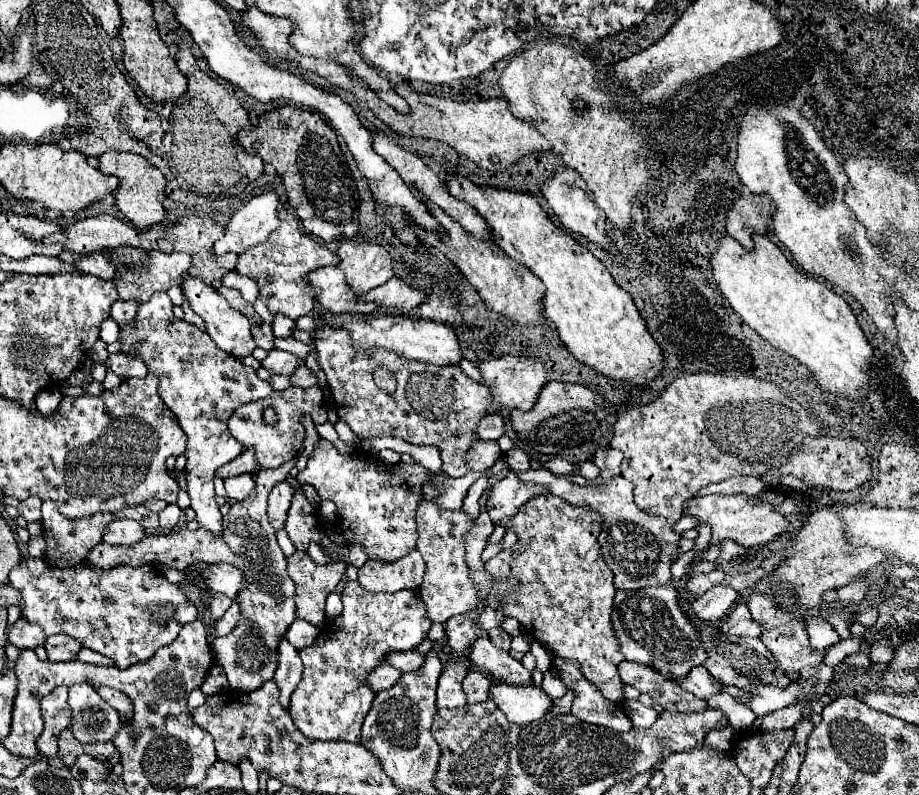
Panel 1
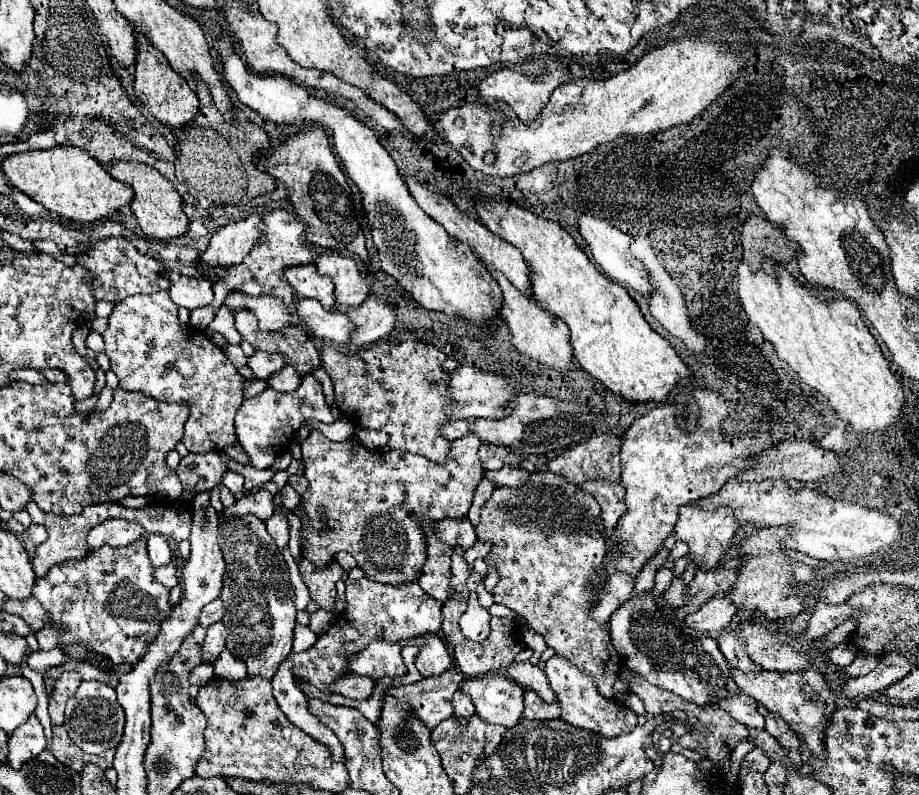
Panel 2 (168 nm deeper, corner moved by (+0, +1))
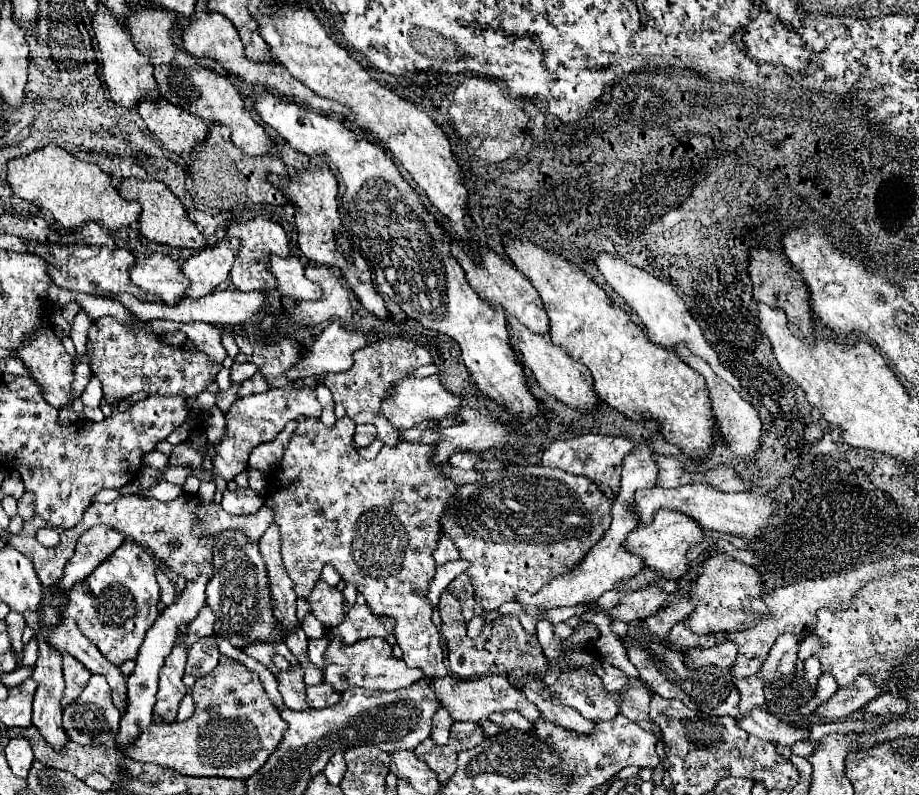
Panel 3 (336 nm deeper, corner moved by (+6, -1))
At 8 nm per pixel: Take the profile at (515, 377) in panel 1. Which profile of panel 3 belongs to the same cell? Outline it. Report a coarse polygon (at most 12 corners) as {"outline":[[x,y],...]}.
{"outline":[[438,375],[406,377],[384,403],[394,427],[450,427],[462,395]]}

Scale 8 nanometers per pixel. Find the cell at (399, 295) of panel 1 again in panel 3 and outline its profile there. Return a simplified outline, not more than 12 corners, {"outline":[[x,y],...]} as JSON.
{"outline":[[332,321],[286,375],[348,371],[366,333]]}

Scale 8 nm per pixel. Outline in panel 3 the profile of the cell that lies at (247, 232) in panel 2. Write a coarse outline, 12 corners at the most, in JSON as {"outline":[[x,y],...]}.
{"outline":[[226,237],[182,265],[192,281],[186,297],[198,299],[224,283],[240,241]]}

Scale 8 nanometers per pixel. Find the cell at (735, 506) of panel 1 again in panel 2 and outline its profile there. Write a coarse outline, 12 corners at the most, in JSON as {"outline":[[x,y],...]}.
{"outline":[[678,509],[686,559],[712,569],[742,527],[732,509]]}

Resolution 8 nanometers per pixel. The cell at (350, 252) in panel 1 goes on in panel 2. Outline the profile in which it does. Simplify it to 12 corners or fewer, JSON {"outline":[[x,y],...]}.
{"outline":[[318,257],[338,305],[358,307],[370,287],[354,259]]}

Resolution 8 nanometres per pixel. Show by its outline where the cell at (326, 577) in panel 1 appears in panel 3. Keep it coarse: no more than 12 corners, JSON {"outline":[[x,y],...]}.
{"outline":[[318,581],[308,597],[326,629],[342,623],[342,593]]}

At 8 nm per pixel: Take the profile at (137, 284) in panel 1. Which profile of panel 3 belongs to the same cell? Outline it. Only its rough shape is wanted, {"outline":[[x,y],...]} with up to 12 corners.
{"outline":[[34,245],[58,263],[54,283],[86,295],[132,293],[138,259],[98,245]]}

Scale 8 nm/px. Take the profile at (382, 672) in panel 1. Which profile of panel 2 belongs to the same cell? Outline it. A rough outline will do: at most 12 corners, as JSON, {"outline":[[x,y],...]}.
{"outline":[[344,675],[332,683],[332,693],[350,699],[368,699],[374,681]]}

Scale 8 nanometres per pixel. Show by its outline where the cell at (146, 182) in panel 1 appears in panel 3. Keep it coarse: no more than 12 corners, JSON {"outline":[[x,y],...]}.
{"outline":[[120,181],[142,205],[146,239],[202,249],[206,241],[180,199],[162,181]]}

